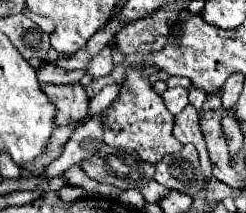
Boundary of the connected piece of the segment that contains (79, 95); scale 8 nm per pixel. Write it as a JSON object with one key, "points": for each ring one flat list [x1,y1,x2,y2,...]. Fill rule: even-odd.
{"points":[[80,83,76,85,40,85,44,95,54,103,56,125,80,121,88,113,88,95]]}

